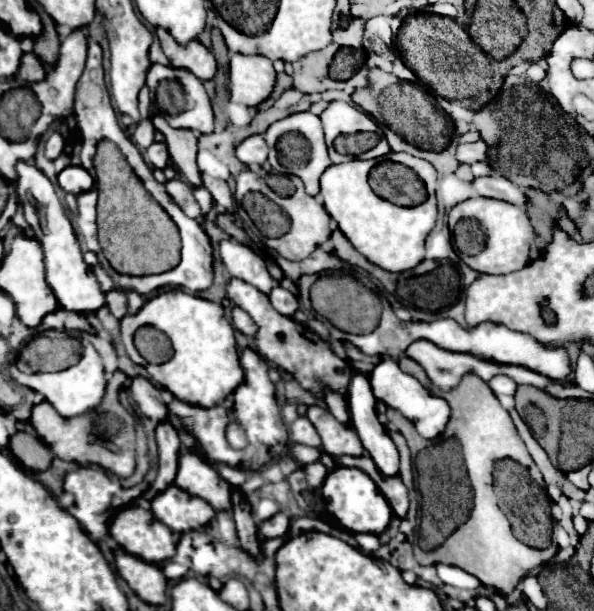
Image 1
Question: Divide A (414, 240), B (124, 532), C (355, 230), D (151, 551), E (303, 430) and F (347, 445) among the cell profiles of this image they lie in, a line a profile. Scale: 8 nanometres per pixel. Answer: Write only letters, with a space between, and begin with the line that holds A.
A C
B D
E
F

